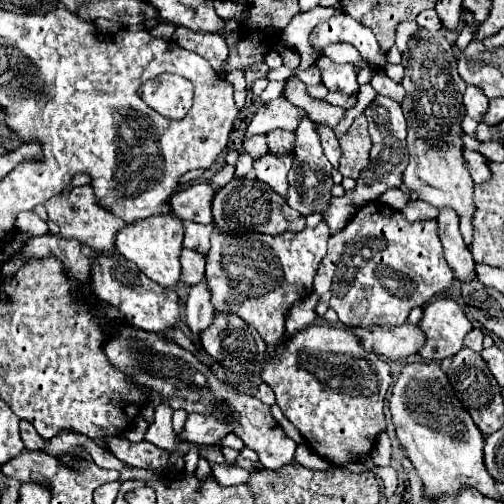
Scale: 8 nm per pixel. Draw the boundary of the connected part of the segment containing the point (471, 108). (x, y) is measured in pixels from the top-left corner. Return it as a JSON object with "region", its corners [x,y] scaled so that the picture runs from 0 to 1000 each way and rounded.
{"region":[[[927,169],[923,188],[919,188],[919,212],[923,212],[931,232],[938,232],[942,240],[954,240],[958,224],[970,212],[970,196],[962,192],[962,185],[954,177],[942,177],[938,169]]]}

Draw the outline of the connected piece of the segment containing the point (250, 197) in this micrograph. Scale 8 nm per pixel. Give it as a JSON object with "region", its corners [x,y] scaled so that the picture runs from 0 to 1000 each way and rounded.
{"region":[[[466,351],[446,371],[438,371],[419,403],[423,438],[435,462],[530,462],[554,466],[565,458],[597,458],[605,454],[605,431],[581,415],[573,415],[569,399],[550,387],[534,367],[510,359],[506,351]]]}

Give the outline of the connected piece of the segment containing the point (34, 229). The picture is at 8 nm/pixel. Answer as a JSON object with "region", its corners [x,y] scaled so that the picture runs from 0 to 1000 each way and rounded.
{"region":[[[65,419],[42,423],[42,427],[34,431],[34,438],[30,438],[30,454],[34,454],[34,458],[46,458],[46,462],[58,462],[62,470],[65,470],[65,466],[81,466],[85,458],[97,458],[97,454],[93,454],[93,442],[89,442],[85,435],[77,435]]]}

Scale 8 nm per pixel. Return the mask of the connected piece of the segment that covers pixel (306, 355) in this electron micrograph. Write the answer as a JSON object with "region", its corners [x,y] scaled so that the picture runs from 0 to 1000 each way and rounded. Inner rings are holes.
{"region":[[[609,649],[589,657],[565,677],[558,700],[534,700],[518,732],[518,752],[538,764],[546,796],[562,823],[597,855],[605,879],[641,911],[661,923],[685,927],[692,915],[712,915],[732,903],[748,879],[748,863],[764,855],[760,796],[776,764],[772,720],[752,704],[732,700],[716,688],[708,669],[692,653],[677,649]]]}

